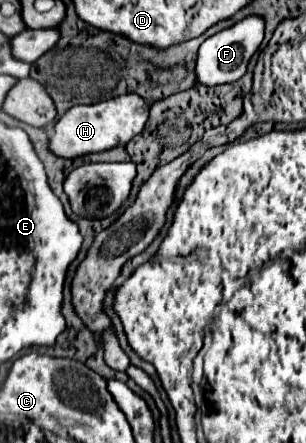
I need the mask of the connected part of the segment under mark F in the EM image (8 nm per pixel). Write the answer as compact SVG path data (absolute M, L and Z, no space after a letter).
M248 16L242 22L234 24L232 28L222 30L212 38L204 40L196 60L196 82L202 86L220 86L240 80L246 72L252 54L262 44L262 38L264 38L264 20L260 16Z

